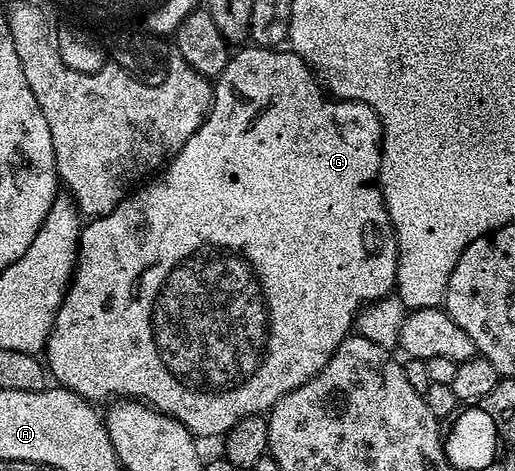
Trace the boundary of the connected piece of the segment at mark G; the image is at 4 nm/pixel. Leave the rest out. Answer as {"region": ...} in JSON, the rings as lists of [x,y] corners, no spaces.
{"region":[[[244,45],[237,51],[240,52],[229,58],[226,69],[215,80],[208,116],[194,137],[159,172],[160,180],[145,182],[111,213],[95,216],[81,226],[76,270],[56,314],[46,348],[47,370],[59,386],[89,401],[123,397],[147,403],[186,425],[197,437],[223,437],[238,421],[271,411],[283,395],[310,381],[310,377],[327,365],[334,349],[353,330],[362,308],[391,296],[396,285],[396,238],[378,182],[382,136],[380,118],[374,109],[352,99],[329,97],[312,68],[291,49]]]}

